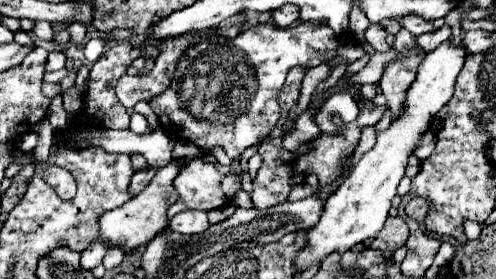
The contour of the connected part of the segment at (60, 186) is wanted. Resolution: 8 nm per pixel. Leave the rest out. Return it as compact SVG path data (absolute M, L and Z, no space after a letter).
M57 166L45 168L45 180L55 188L55 192L62 200L71 200L77 192L74 178L65 168L57 168Z

